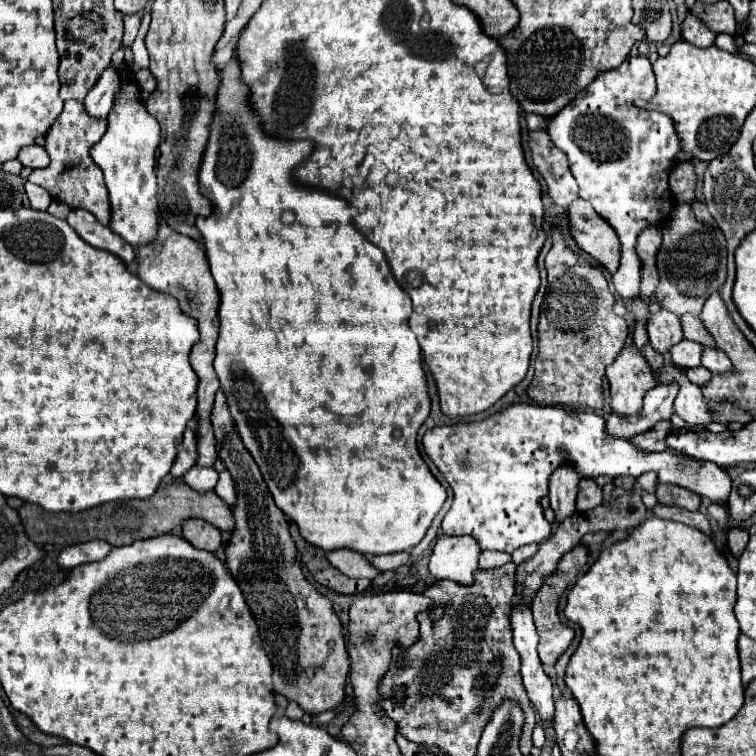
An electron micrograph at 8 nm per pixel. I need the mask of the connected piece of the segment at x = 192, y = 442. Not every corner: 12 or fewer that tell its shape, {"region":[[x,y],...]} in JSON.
{"region":[[184,431],[172,477],[180,479],[196,463],[196,433]]}

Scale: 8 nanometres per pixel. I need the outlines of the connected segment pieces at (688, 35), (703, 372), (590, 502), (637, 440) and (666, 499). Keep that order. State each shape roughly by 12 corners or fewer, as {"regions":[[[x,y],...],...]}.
{"regions":[[[688,15],[682,39],[698,47],[714,45],[714,33]],[[704,367],[686,369],[686,377],[696,385],[710,381],[712,373]],[[580,479],[577,512],[602,505],[602,487]],[[670,421],[636,435],[632,441],[646,451],[666,451]],[[670,483],[656,487],[662,505],[698,511],[700,497]]]}

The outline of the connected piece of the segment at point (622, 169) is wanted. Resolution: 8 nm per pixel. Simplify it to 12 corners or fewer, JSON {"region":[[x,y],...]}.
{"region":[[648,57],[598,73],[546,129],[620,237],[612,283],[640,291],[640,231],[674,207],[680,139],[638,109]]}

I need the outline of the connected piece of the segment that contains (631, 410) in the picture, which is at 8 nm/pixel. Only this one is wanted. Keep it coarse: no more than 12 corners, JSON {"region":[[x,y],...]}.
{"region":[[634,345],[606,369],[610,409],[640,413],[656,385],[650,365]]}

